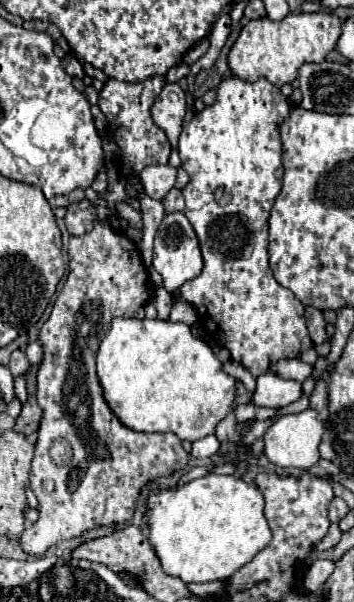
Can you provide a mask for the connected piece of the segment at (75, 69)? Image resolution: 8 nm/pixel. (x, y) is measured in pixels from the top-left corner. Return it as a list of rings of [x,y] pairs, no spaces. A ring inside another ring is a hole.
[[[67,55],[67,57],[61,61],[61,65],[63,65],[63,69],[67,71],[67,75],[71,75],[71,77],[77,77],[77,79],[83,79],[85,71],[83,71],[81,63],[79,63],[79,61],[77,61],[73,55]]]

